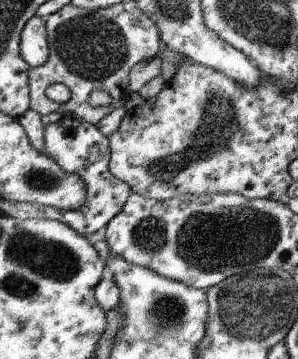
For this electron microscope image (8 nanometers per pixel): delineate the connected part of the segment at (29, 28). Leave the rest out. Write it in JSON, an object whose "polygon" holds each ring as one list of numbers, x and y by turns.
{"polygon":[[34,16,21,33,21,55,32,68,44,66,49,59,45,20]]}

